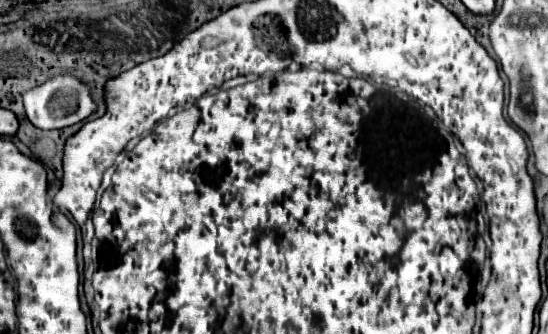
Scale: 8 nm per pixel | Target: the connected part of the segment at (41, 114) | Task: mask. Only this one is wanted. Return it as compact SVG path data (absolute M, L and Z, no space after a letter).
M58 75L58 77L52 77L50 81L46 81L44 85L38 85L34 89L30 89L28 93L24 93L24 109L26 109L28 119L36 127L62 129L72 123L84 121L90 113L96 111L96 105L90 99L88 87L84 87L84 83L80 83L80 79L76 79L76 75Z

